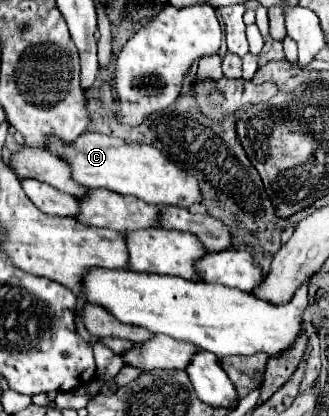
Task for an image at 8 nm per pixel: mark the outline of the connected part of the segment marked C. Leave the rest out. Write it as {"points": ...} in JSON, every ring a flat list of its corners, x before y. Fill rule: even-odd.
{"points":[[87,130,71,144,59,144,59,140,51,140,49,152,61,160,67,160,67,164,71,164,71,178,85,188,105,188,117,194,131,194,157,206,179,204,183,200,185,208,191,208,201,200,197,180,169,162,155,146,133,144,115,136]]}

